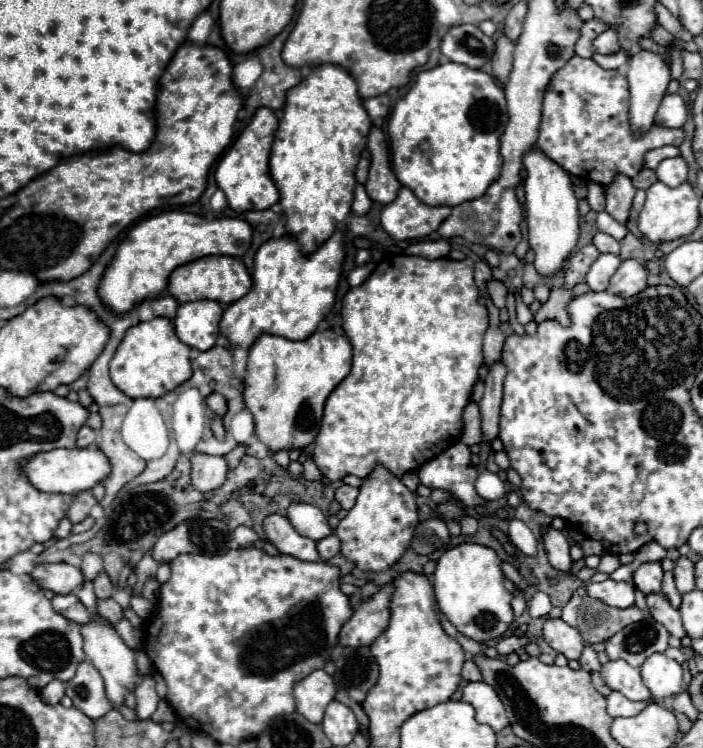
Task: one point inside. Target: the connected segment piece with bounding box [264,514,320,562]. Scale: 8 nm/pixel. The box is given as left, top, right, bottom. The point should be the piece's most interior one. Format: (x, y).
(277, 528)

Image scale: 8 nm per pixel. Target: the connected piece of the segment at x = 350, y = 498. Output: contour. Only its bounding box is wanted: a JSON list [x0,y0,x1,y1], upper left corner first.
[336,484,358,510]

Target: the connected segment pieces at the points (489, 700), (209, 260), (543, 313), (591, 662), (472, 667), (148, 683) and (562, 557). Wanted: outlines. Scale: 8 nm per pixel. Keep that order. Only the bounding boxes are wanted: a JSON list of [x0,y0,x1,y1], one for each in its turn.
[[462,682,508,732],[168,256,252,306],[534,284,588,326],[578,646,600,672],[460,660,482,680],[134,676,160,720],[542,526,572,572]]

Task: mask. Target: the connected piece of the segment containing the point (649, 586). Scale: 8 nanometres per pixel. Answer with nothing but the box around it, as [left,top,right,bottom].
[634,562,662,594]

